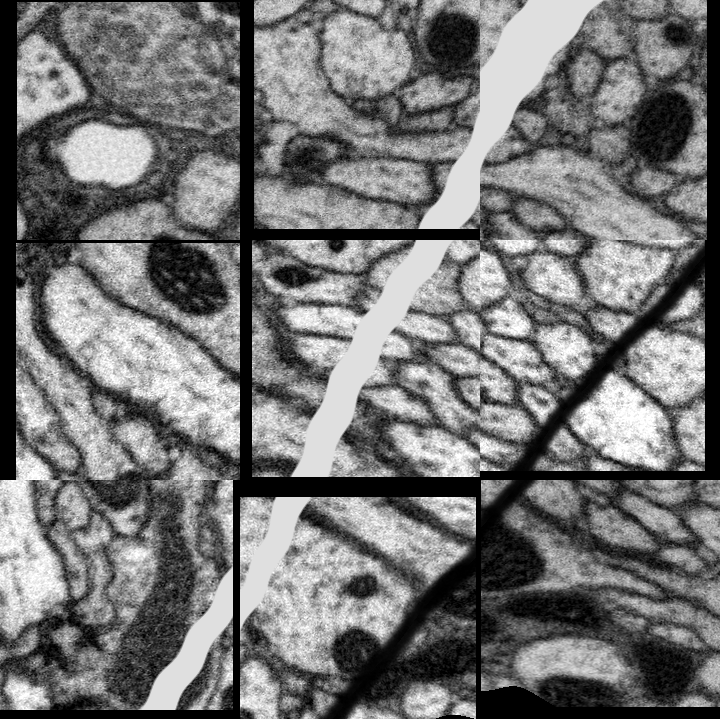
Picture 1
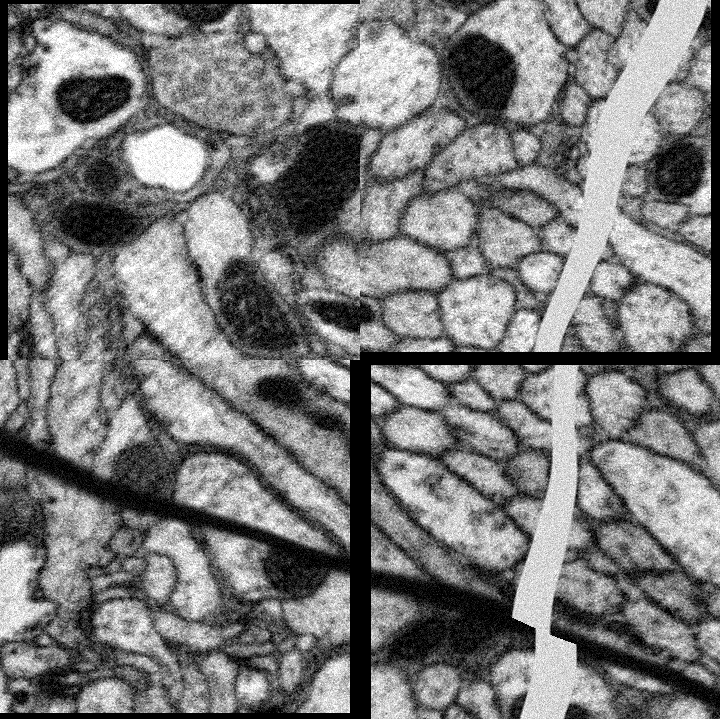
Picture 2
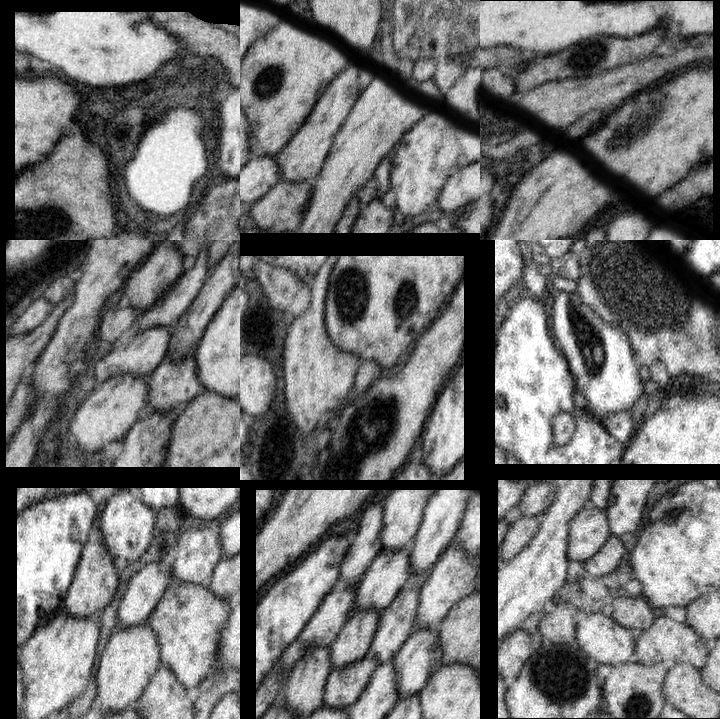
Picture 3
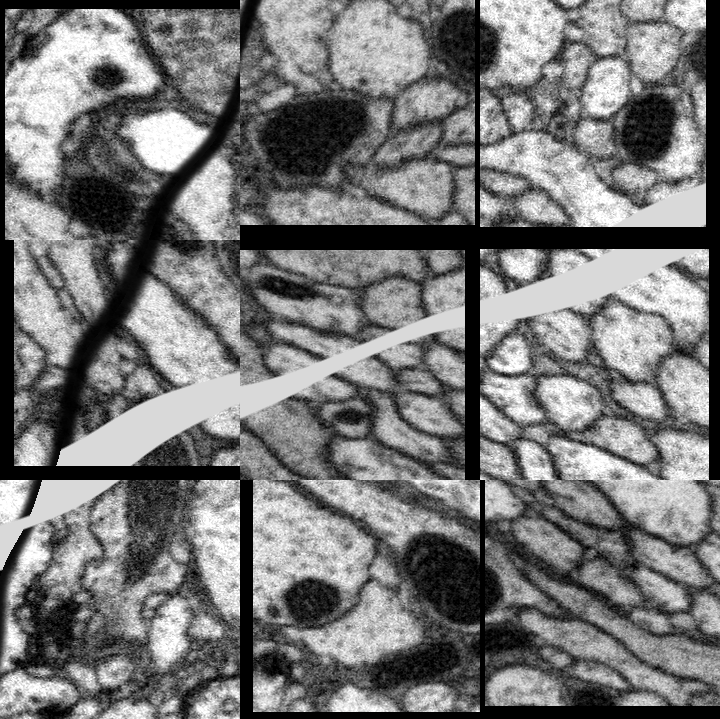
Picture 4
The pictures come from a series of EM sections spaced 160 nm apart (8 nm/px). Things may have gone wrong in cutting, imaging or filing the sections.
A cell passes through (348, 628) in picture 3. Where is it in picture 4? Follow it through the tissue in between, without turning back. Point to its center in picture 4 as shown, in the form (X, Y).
(431, 415)

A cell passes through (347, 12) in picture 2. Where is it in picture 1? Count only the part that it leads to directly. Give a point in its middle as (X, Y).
(285, 60)

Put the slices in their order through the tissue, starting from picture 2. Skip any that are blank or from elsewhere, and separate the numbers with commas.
2, 4, 1, 3

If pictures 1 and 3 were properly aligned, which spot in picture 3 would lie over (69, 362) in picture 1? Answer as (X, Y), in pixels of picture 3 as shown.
(658, 94)

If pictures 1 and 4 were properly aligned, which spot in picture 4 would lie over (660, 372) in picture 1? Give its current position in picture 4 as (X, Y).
(671, 461)

